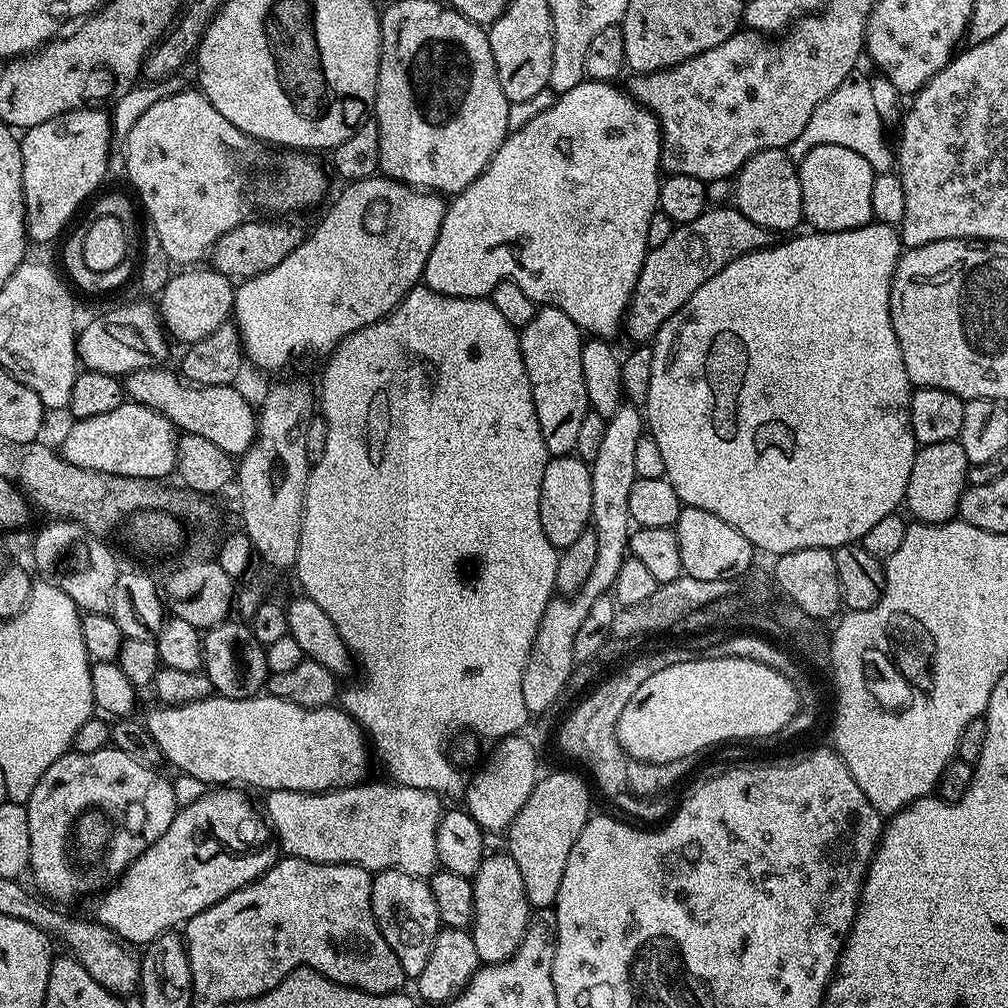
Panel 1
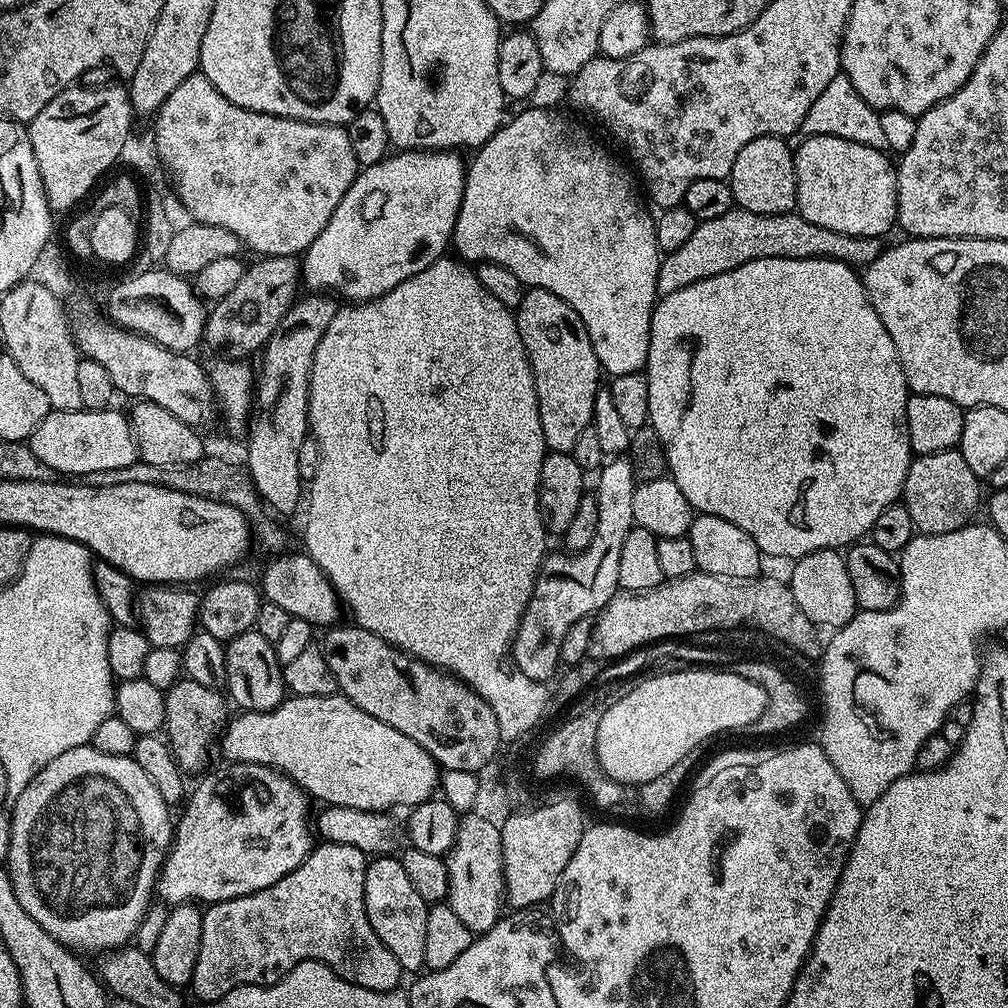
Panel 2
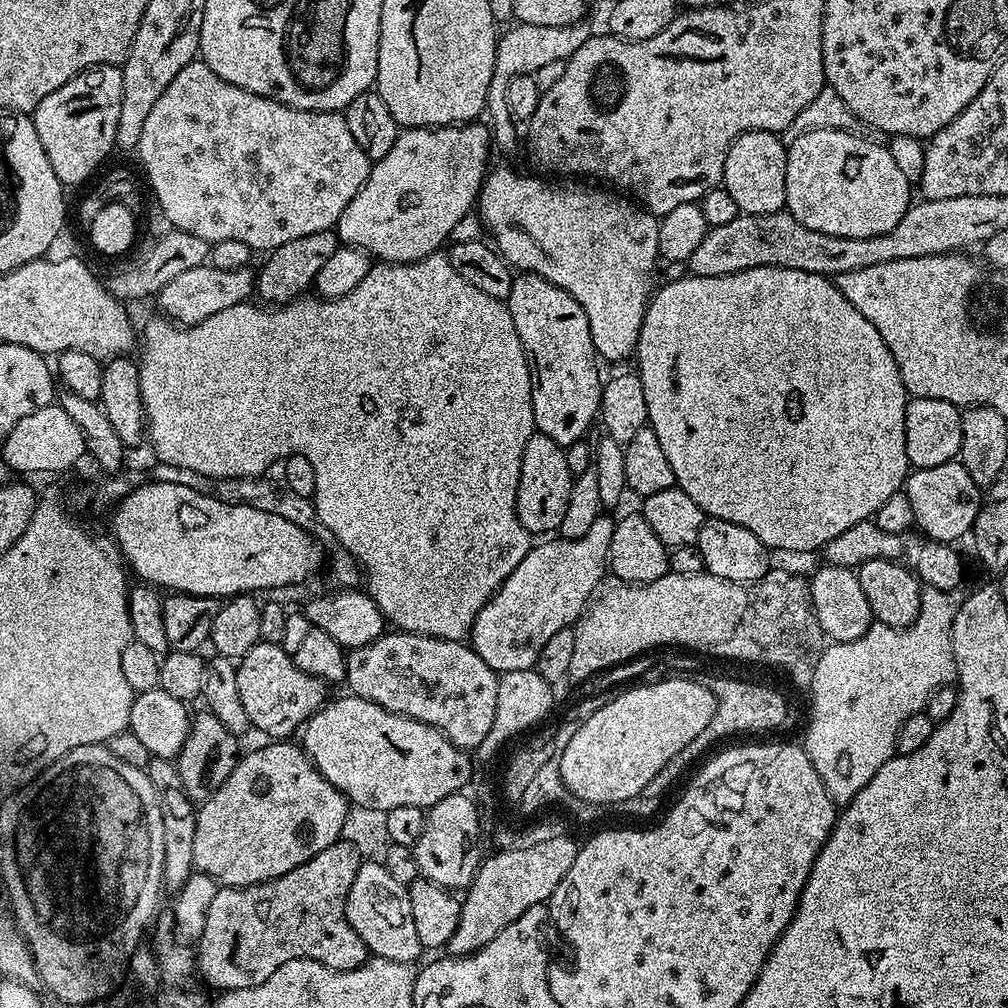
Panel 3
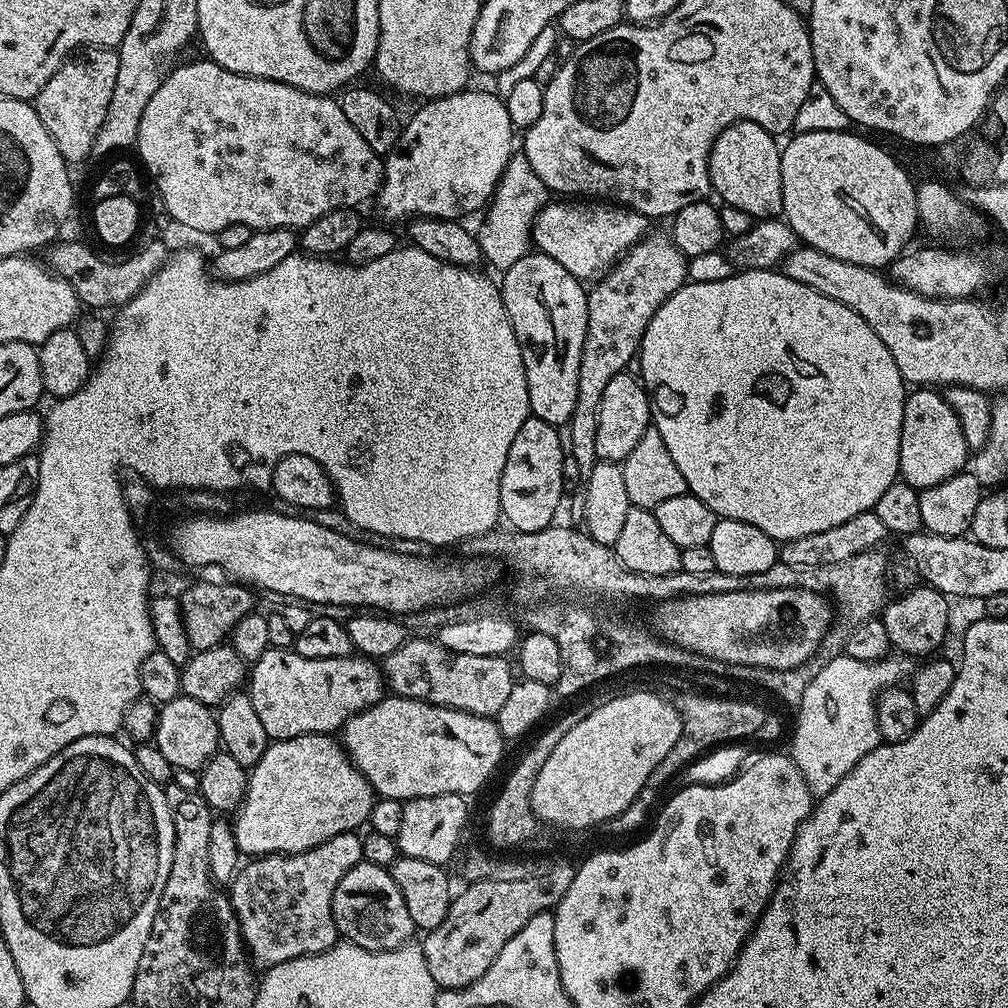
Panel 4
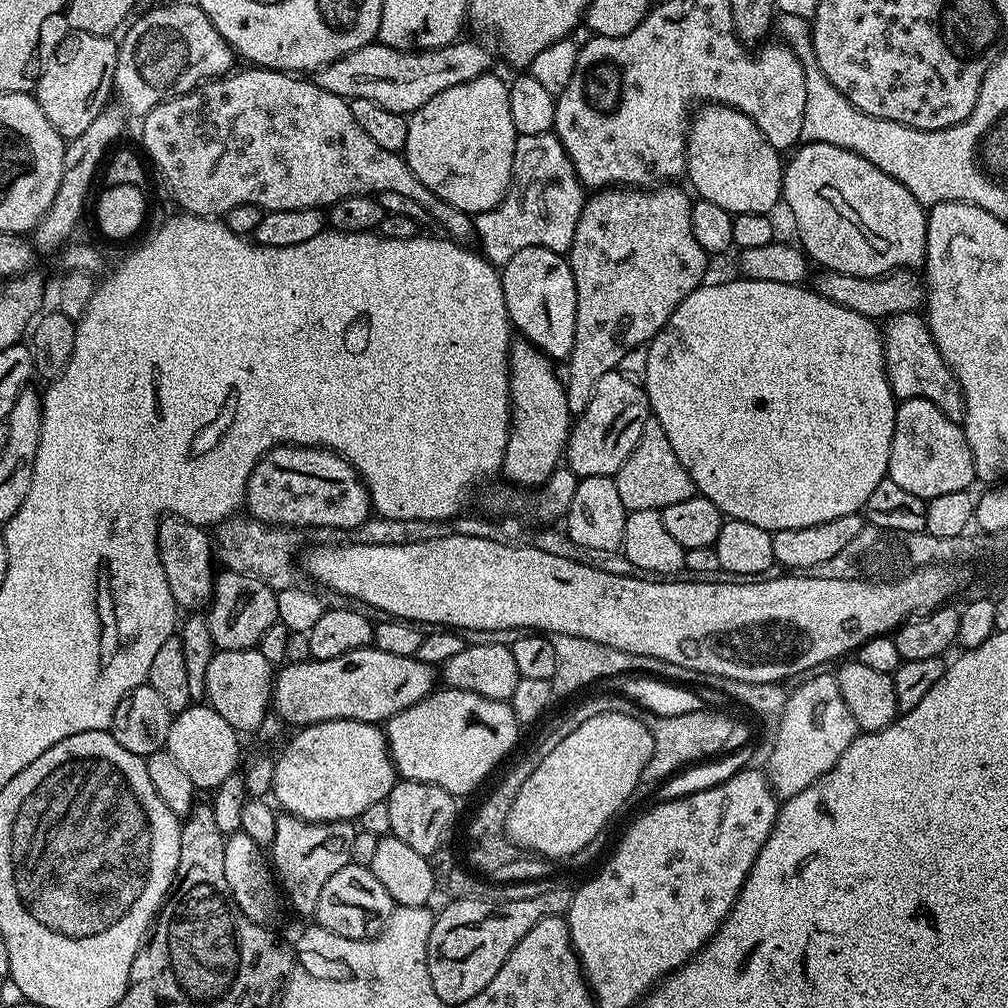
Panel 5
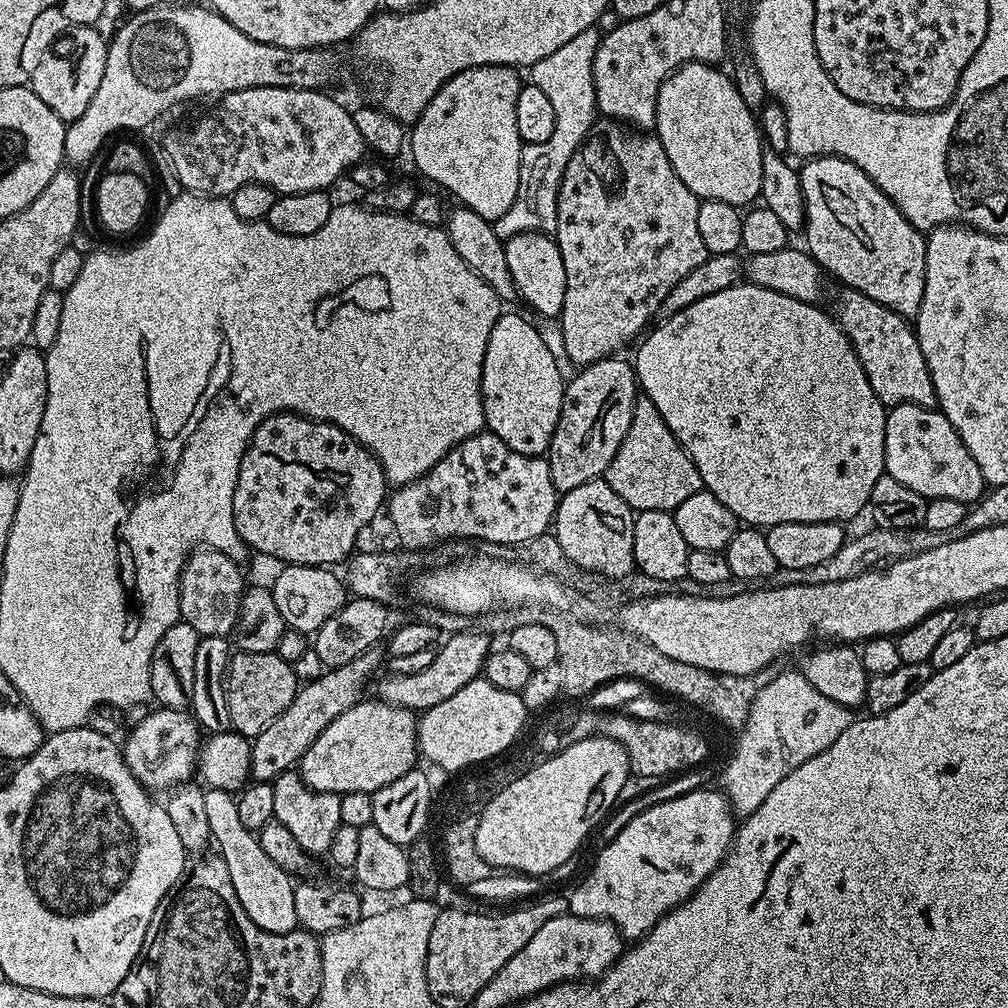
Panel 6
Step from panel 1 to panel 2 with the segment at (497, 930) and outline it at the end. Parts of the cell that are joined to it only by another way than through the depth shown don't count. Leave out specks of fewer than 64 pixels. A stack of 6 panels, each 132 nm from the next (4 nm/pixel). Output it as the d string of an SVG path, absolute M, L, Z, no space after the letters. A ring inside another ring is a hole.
M473 814L461 815L452 849L446 854L446 865L448 867L446 903L473 934L490 930L500 920L502 915L500 907L505 907L506 904L500 830L495 828L493 823Z

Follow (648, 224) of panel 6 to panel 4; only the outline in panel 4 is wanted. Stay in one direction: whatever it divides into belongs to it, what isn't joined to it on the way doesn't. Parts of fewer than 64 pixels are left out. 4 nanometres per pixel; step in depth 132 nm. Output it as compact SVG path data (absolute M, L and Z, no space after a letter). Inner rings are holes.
M649 234L642 237L621 260L617 260L612 271L605 272L591 285L588 292L588 337L582 350L582 366L578 370L578 402L574 404L574 414L566 425L566 440L570 445L570 454L574 462L578 462L581 473L586 474L594 470L598 463L596 454L598 410L602 406L602 390L606 390L606 382L610 382L610 378L614 378L619 372L625 371L631 360L633 363L637 359L640 343L646 334L646 326L650 326L650 318L654 318L662 302L672 297L689 279L688 264L689 257L680 253L671 235Z

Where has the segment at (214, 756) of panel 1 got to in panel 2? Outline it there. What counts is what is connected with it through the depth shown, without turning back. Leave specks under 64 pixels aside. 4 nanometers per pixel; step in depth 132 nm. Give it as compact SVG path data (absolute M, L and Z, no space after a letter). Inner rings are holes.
M342 694L335 696L289 695L272 712L245 712L229 719L218 740L225 761L234 764L261 764L293 780L313 801L334 808L353 808L363 812L388 812L391 804L421 804L433 799L438 765L414 738L406 738L394 726L378 722L366 710L358 710Z

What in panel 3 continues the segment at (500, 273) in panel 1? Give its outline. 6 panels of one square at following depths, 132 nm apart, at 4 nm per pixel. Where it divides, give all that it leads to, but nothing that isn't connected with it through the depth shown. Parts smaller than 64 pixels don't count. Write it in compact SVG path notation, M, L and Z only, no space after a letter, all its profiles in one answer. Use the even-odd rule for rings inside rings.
M493 167L488 175L485 176L484 185L480 187L478 215L484 223L491 243L513 269L519 270L520 272L533 272L542 278L546 278L546 282L554 282L554 286L566 290L566 294L570 294L570 298L574 298L574 302L578 302L578 306L582 306L582 310L586 310L586 318L590 322L590 334L592 335L592 341L596 347L596 355L601 361L624 360L627 356L629 359L629 357L635 353L638 334L642 330L642 322L644 321L644 315L648 309L648 301L654 292L652 275L656 272L656 260L659 261L661 259L661 254L658 250L659 219L653 216L647 208L641 206L639 203L633 202L627 195L621 194L619 191L609 190L604 186L592 186L596 188L587 188L587 186L584 185L587 183L584 182L551 184L551 182L548 181L551 179L541 178L539 175L536 176L523 176L522 173L515 172L512 168L496 167Z

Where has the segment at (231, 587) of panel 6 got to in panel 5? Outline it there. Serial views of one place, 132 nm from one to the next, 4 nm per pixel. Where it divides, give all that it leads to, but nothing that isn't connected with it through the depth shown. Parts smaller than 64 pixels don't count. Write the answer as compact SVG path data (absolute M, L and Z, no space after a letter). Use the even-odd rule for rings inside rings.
M165 514L160 517L160 525L156 527L158 538L158 554L164 567L164 580L170 586L170 594L174 598L177 609L204 610L212 598L214 583L214 544L203 527L191 524L186 518Z

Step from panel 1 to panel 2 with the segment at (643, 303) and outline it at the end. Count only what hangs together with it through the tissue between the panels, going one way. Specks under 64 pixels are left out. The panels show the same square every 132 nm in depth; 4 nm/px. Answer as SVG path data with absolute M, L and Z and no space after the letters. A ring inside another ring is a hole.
M733 206L719 218L699 221L694 234L690 234L682 246L661 259L656 291L660 296L669 296L674 294L674 290L682 290L682 286L702 282L702 278L726 274L758 258L830 258L863 270L880 256L880 243L874 236L838 234L834 230L826 230L826 226L814 226L814 222L806 222L806 218L795 211L771 216Z

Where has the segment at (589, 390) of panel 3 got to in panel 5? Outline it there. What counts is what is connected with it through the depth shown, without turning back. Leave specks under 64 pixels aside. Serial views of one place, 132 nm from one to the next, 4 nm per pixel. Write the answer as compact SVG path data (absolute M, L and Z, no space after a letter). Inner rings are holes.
M526 246L526 250L518 250L510 262L502 265L500 281L513 329L549 360L567 361L574 346L576 321L576 287L567 259L561 253L542 246Z

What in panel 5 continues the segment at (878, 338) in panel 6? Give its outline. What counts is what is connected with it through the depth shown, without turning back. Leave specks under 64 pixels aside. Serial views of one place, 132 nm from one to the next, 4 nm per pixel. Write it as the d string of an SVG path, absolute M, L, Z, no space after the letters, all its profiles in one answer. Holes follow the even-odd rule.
M899 312L897 316L887 317L882 328L884 342L884 368L888 371L888 381L897 401L922 398L934 402L946 418L960 422L964 418L964 395L958 378L948 369L932 341L928 321L916 312Z

